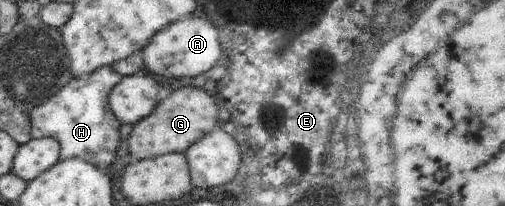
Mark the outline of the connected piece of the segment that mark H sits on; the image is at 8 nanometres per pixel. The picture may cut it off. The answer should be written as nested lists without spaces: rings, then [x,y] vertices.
[[[111,67],[96,70],[89,78],[71,79],[55,96],[38,104],[31,112],[33,139],[51,137],[60,143],[60,160],[79,157],[102,169],[111,166],[119,148],[122,122],[110,109],[109,95],[123,77]]]

